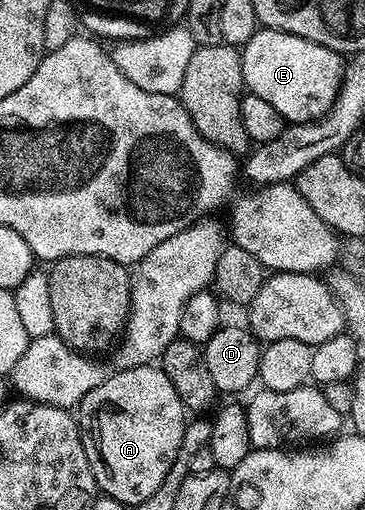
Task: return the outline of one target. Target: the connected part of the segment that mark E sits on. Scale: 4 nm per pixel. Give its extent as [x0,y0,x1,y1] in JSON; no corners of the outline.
[240,28,346,123]

